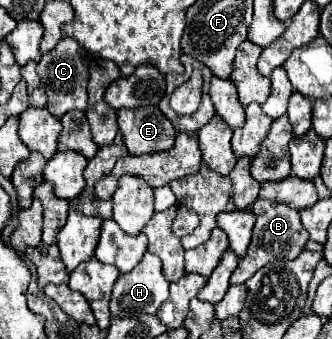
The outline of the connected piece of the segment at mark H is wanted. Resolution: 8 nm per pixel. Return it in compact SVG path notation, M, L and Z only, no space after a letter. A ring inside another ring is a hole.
M146 252L140 264L128 274L122 274L112 290L112 316L156 314L168 300L168 280L162 274L162 262L156 254Z

